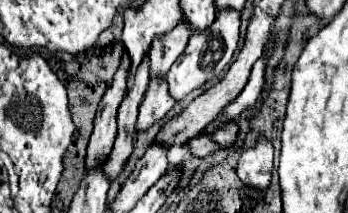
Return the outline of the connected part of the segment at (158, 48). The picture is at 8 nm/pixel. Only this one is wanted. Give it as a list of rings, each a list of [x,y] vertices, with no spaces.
[[[179,22],[179,26],[175,26],[175,30],[171,30],[171,34],[167,34],[167,38],[159,38],[159,42],[155,42],[155,46],[151,46],[151,50],[149,50],[151,78],[161,80],[167,74],[167,70],[173,66],[173,62],[179,58],[179,54],[183,54],[189,34],[191,34],[191,30],[187,30],[187,26],[183,26]]]

